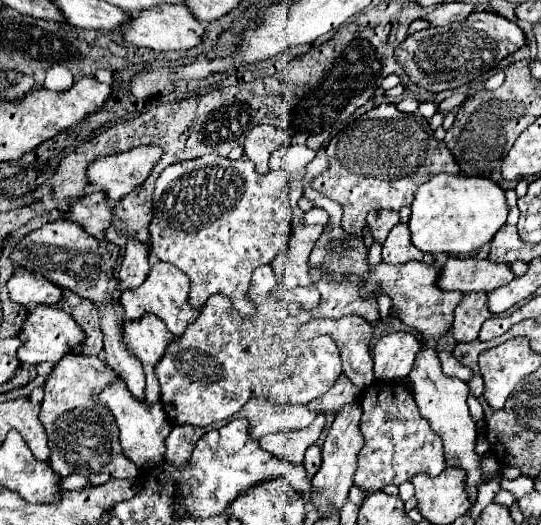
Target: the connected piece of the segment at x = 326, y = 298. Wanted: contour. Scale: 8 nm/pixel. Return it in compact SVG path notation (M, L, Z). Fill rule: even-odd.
M260 266L256 268L252 276L252 286L250 286L250 300L256 304L258 312L252 320L240 320L230 306L230 300L222 294L214 294L206 300L206 304L200 308L198 318L184 330L184 336L174 336L156 364L154 372L160 382L160 400L164 406L164 412L168 420L176 426L180 424L192 424L192 426L210 426L218 420L224 420L238 412L242 404L250 398L266 398L276 404L306 404L324 392L332 388L332 384L338 380L342 368L340 368L340 356L336 352L334 344L310 344L304 342L296 336L298 326L304 322L310 322L316 316L328 316L328 318L342 318L346 314L360 314L362 318L376 322L380 318L378 314L378 304L374 298L362 298L358 294L360 278L356 276L342 276L339 279L330 278L324 272L318 272L318 280L314 285L320 291L321 302L318 308L312 312L300 308L298 304L288 304L288 306L266 306L266 278L274 278L274 272L270 266Z

